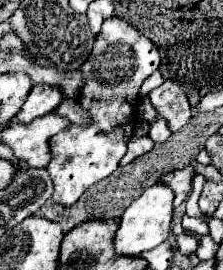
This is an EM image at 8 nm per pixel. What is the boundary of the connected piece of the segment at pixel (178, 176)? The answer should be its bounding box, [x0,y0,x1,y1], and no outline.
[160,165,196,206]

